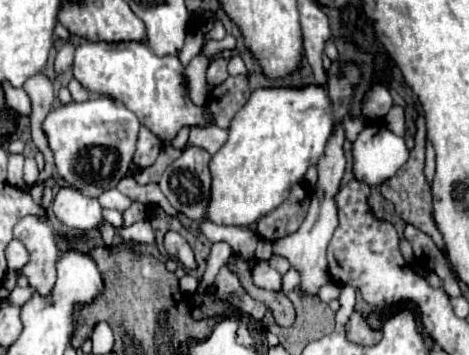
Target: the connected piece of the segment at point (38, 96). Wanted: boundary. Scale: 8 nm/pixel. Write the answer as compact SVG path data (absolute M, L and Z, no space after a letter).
M36 74L34 78L28 78L26 84L24 84L24 90L28 92L30 100L32 100L32 114L30 114L30 126L32 126L32 140L36 144L36 148L44 154L44 170L42 174L38 176L38 182L32 186L30 190L30 196L34 198L34 202L42 206L42 192L44 192L44 182L50 180L56 172L56 166L54 166L54 156L52 156L52 150L48 146L48 138L42 130L42 122L44 118L48 116L48 112L52 110L52 104L56 100L54 96L54 88L52 88L52 82L44 76L44 74Z

